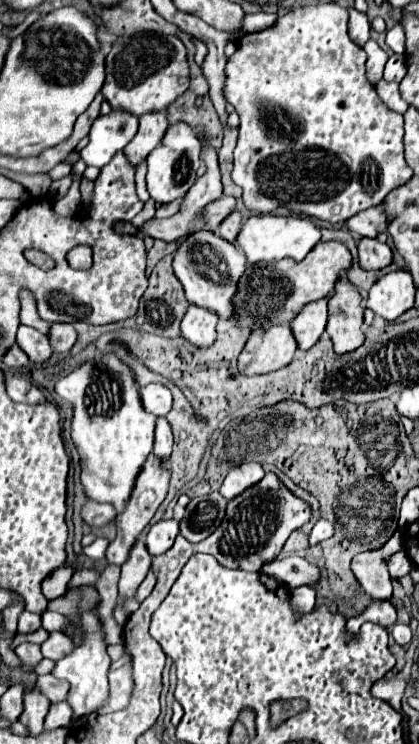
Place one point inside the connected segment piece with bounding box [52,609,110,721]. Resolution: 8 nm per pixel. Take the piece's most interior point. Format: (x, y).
(85, 668)

